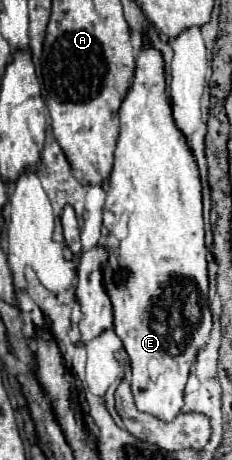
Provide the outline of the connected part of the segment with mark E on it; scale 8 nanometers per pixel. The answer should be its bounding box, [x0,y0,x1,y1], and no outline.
[98,40,212,422]

